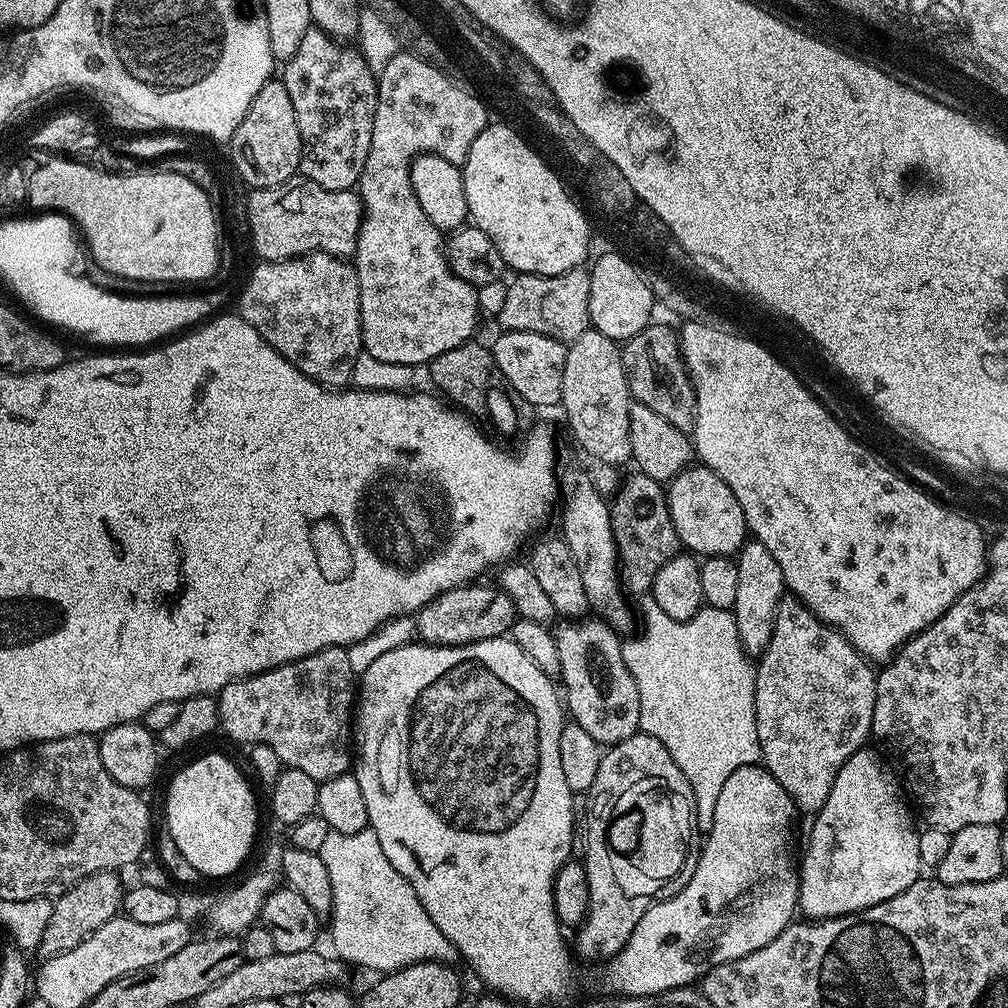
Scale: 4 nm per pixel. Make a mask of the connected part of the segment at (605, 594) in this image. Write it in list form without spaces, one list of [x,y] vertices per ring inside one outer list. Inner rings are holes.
[[[568,468],[565,472],[563,469],[558,476],[558,488],[563,496],[564,492],[568,492],[564,496],[562,535],[566,546],[570,546],[570,554],[574,554],[574,558],[578,562],[578,570],[582,573],[582,586],[586,586],[589,605],[595,611],[597,608],[600,611],[597,612],[599,619],[605,620],[617,632],[631,633],[634,612],[633,609],[632,612],[628,609],[629,597],[622,587],[620,557],[616,554],[609,501],[600,497],[595,482],[580,468]]]

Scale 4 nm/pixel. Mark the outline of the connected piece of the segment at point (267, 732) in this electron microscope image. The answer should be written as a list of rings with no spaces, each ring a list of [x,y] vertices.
[[[341,646],[339,648],[323,648],[306,658],[298,658],[297,660],[290,661],[288,664],[279,664],[277,668],[271,668],[253,676],[244,676],[240,680],[230,682],[219,692],[216,705],[220,711],[220,728],[230,739],[237,740],[238,743],[245,744],[245,746],[251,746],[253,744],[270,746],[270,750],[274,750],[274,754],[278,754],[281,765],[303,770],[306,774],[310,774],[310,778],[314,778],[318,782],[323,782],[330,778],[343,776],[349,771],[350,741],[354,736],[354,701],[357,699],[357,696],[358,688],[354,683],[354,674],[350,670],[348,649],[347,647]]]

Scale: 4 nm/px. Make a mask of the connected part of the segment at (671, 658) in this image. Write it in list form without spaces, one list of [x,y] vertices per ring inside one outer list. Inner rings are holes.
[[[650,598],[641,599],[639,604],[640,612],[638,608],[638,616],[639,619],[640,616],[644,619],[644,629],[641,630],[640,636],[636,636],[637,634],[629,635],[622,643],[622,658],[626,662],[626,670],[630,670],[630,674],[634,674],[634,682],[638,686],[638,702],[640,703],[639,731],[658,738],[658,742],[662,742],[662,746],[666,746],[666,750],[670,750],[670,758],[674,758],[678,770],[682,770],[682,774],[686,774],[686,782],[690,782],[692,787],[692,800],[696,803],[697,829],[707,830],[711,828],[714,822],[714,806],[718,802],[718,793],[722,790],[722,785],[726,783],[726,778],[730,778],[730,774],[734,774],[734,770],[738,770],[742,766],[761,763],[758,722],[756,721],[756,707],[754,706],[754,698],[756,697],[756,664],[738,638],[736,618],[729,609],[705,606],[698,610],[698,614],[694,614],[694,618],[690,618],[686,622],[678,622],[674,618],[669,618],[658,607],[658,602],[654,602]]]

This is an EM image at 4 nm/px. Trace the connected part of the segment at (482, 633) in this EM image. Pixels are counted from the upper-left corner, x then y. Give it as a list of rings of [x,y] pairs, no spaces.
[[[473,582],[438,594],[414,616],[414,632],[423,643],[438,646],[462,646],[499,636],[507,637],[518,615],[510,594],[499,586]]]

